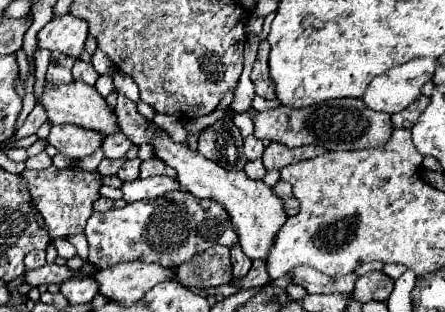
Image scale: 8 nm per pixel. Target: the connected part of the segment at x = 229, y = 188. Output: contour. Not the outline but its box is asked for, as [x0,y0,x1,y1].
[152,134,286,260]

